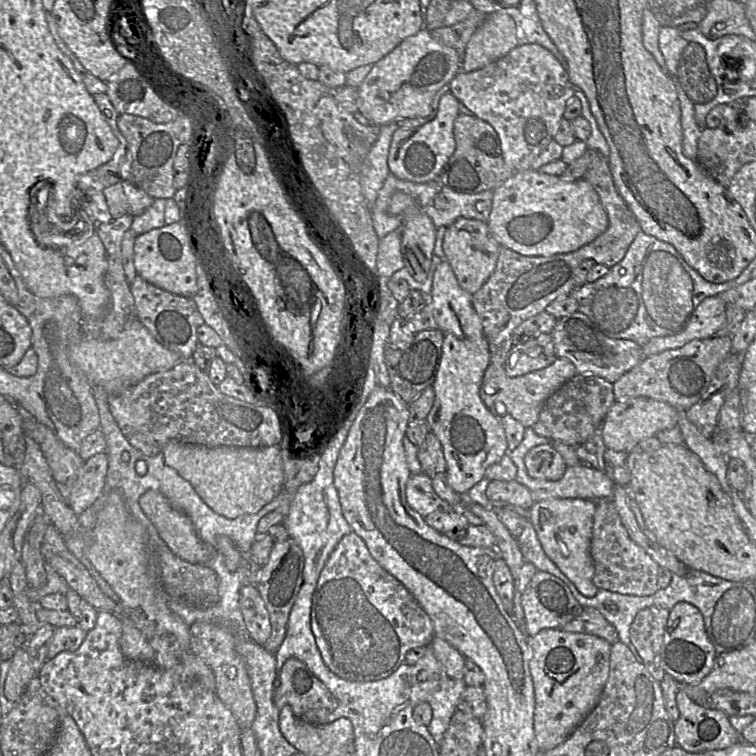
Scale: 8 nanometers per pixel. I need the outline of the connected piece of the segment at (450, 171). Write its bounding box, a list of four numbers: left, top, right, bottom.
[434,107,515,194]

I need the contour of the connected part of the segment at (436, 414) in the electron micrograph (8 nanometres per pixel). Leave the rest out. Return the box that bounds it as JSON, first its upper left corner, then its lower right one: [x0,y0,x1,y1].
[426,333,507,494]

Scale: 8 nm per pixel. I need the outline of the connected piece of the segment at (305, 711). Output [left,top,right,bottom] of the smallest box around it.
[274,658,338,725]

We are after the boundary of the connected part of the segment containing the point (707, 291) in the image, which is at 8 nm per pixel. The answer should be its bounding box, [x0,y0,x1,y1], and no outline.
[572,231,752,346]

